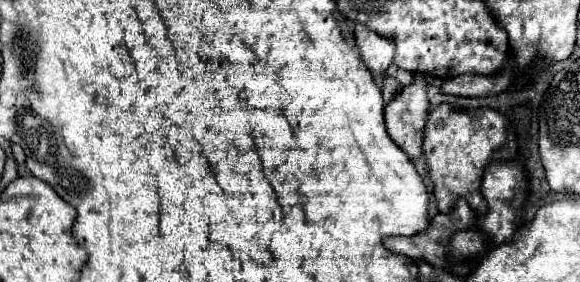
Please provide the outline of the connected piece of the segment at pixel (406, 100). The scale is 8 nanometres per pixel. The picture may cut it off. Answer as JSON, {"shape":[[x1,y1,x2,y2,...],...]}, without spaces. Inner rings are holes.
{"shape":[[418,76,412,86,402,88,384,108,390,138,412,158,422,156,424,124,428,120,428,82]]}

